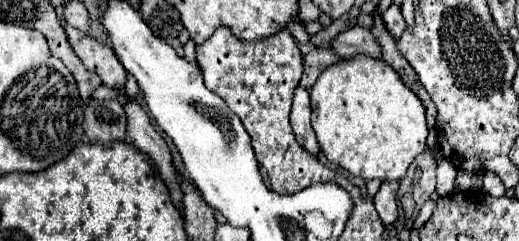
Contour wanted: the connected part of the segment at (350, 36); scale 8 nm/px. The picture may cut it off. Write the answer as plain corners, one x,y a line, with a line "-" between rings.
356,25
356,27
340,33
338,37
334,37
330,47
334,49
334,53
340,59
348,59
348,57
354,57
358,53
366,53
370,57
380,59
380,45
372,39
370,29
360,27
360,25

